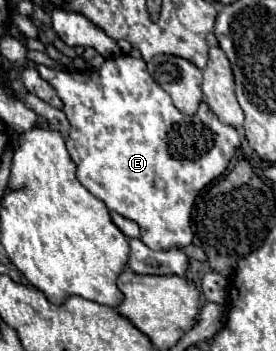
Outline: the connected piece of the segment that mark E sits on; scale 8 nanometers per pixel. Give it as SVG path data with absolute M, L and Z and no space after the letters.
M108 58L98 70L86 68L76 72L62 72L48 66L38 66L38 72L64 102L64 114L72 124L66 146L78 166L76 176L82 186L100 198L110 212L118 212L138 222L142 232L140 240L152 250L188 246L194 236L190 228L194 198L206 184L222 176L228 168L228 162L240 146L238 130L222 124L206 102L200 104L196 116L182 114L172 104L172 98L148 74L146 62L142 58Z

